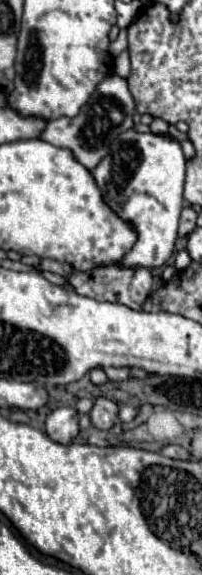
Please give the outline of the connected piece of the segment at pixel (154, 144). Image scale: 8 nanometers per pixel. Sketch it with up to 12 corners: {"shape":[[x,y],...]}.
{"shape":[[122,132],[94,168],[138,240],[122,268],[160,268],[176,242],[186,158]]}

